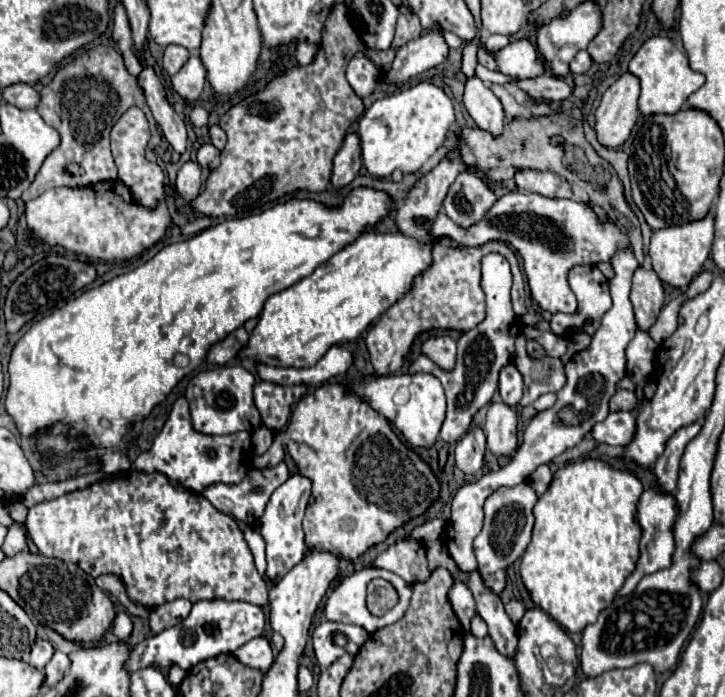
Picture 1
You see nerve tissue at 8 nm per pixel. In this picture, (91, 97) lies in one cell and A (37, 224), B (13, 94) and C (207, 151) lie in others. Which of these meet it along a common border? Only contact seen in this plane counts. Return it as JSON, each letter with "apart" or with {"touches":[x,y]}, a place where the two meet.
{"A":{"touches":[71,187]},"B":{"touches":[40,98]},"C":"apart"}

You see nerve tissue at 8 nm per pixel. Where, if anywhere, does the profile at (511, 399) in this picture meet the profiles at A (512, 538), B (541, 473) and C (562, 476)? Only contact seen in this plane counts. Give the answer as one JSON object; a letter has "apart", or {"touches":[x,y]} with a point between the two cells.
{"A":"apart","B":"apart","C":"apart"}

